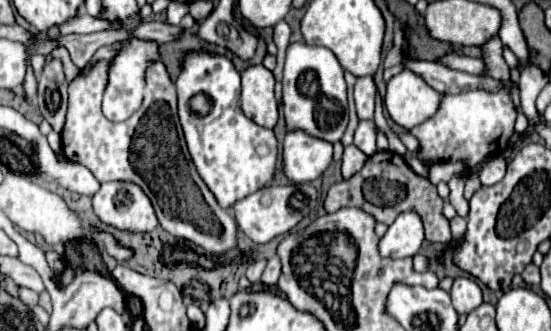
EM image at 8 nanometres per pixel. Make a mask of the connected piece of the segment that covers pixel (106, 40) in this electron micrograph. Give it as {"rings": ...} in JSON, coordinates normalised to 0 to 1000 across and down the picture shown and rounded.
{"rings":[[[181,94],[181,100],[163,100],[163,106],[138,106],[138,100],[113,106],[113,100],[105,100],[98,112],[98,124],[116,136],[127,154],[127,172],[138,190],[138,202],[152,202],[181,142],[200,136],[211,118],[229,118],[229,112],[232,112],[229,94]]]}

